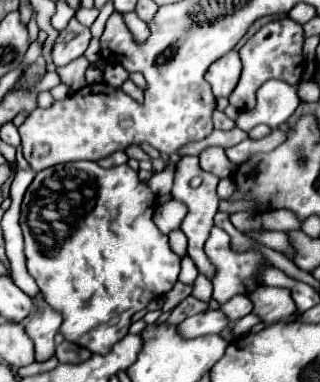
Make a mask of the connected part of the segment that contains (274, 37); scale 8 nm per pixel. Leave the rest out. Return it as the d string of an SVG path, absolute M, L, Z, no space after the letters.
M282 17L278 21L262 25L240 49L242 77L238 81L238 87L230 95L230 105L234 105L238 111L252 109L258 87L264 85L268 79L280 79L290 85L298 85L302 81L302 71L304 71L302 45L304 45L302 25L292 21L290 17Z

